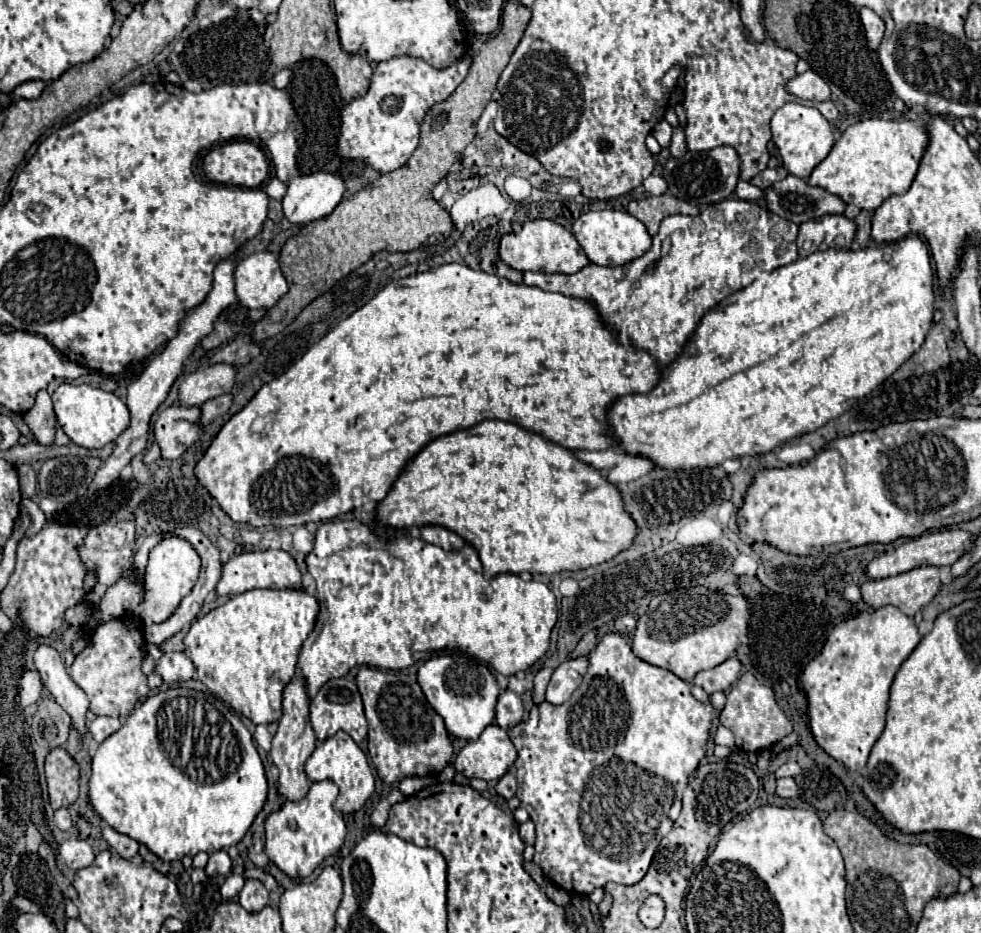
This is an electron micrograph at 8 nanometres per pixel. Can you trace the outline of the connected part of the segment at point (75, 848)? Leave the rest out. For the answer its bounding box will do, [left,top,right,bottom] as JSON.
[58,839,94,869]

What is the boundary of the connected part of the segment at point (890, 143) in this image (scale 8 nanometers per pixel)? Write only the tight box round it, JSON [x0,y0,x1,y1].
[808,119,926,211]

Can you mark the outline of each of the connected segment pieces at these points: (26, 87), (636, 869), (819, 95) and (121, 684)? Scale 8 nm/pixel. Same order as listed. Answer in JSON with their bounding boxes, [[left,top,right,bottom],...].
[[12,81,44,99],[508,633,714,895],[786,70,830,101],[70,615,148,719]]

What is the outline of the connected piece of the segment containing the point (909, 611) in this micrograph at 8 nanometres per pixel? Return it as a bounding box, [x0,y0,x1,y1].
[860,565,940,617]

